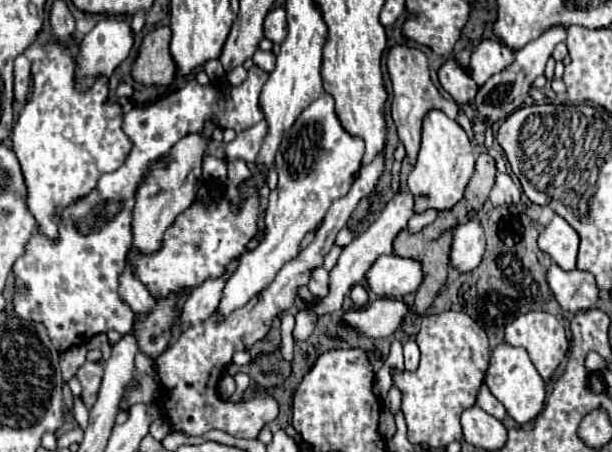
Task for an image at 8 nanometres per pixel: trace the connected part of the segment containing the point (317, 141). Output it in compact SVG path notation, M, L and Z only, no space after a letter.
M321 94L299 114L299 120L295 120L291 132L283 136L283 144L279 144L279 152L275 154L279 184L269 196L261 240L253 250L245 250L237 258L237 268L227 278L217 306L219 320L227 318L235 308L243 308L243 304L263 292L263 288L275 280L283 264L301 252L299 244L303 236L323 222L327 208L331 208L339 196L349 192L353 172L359 170L363 152L363 140L349 136L339 124L329 94Z

